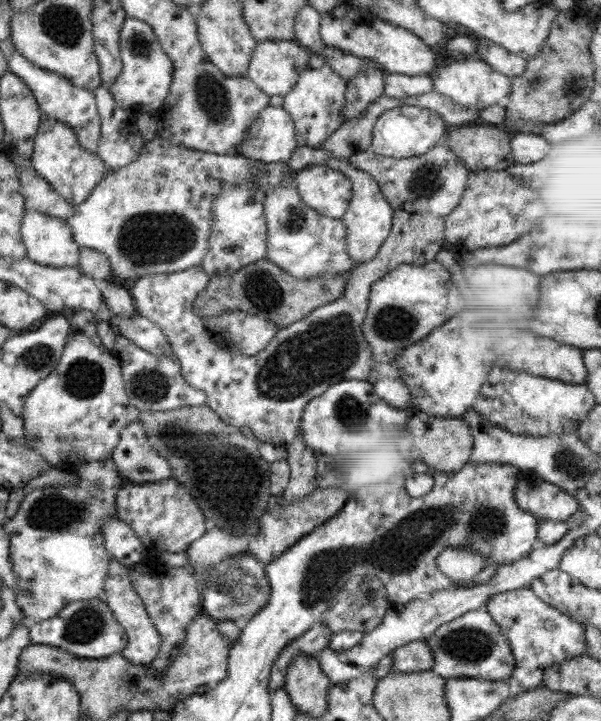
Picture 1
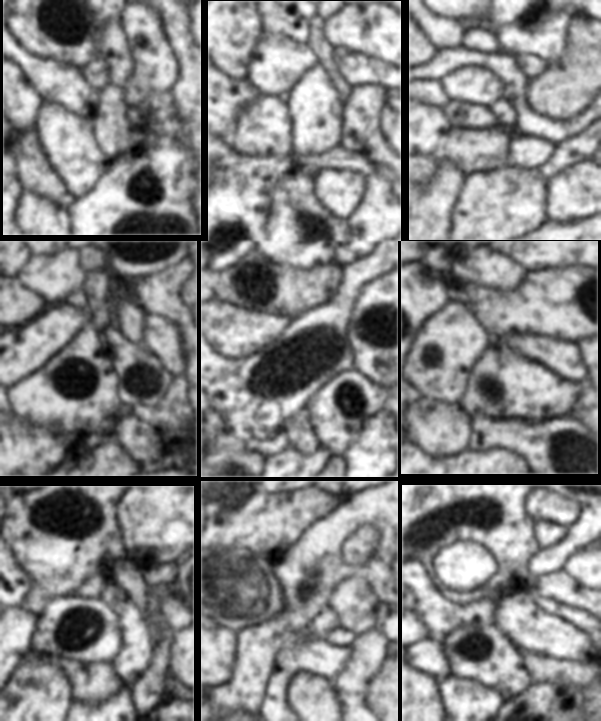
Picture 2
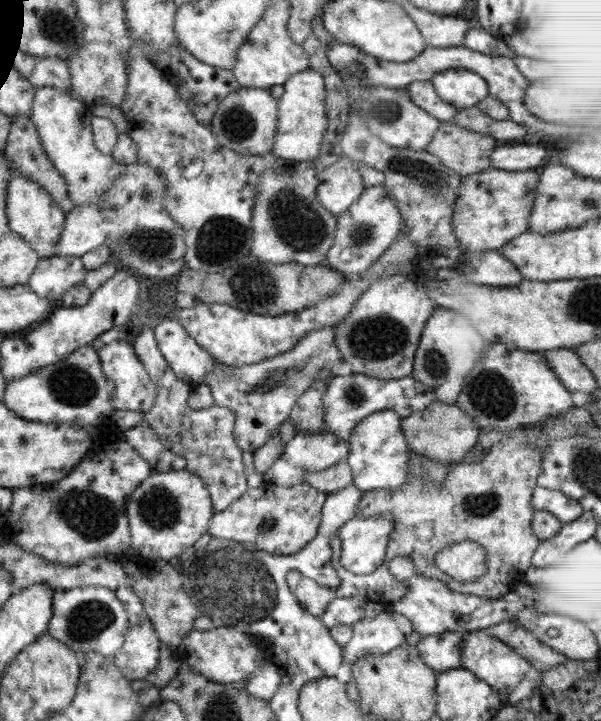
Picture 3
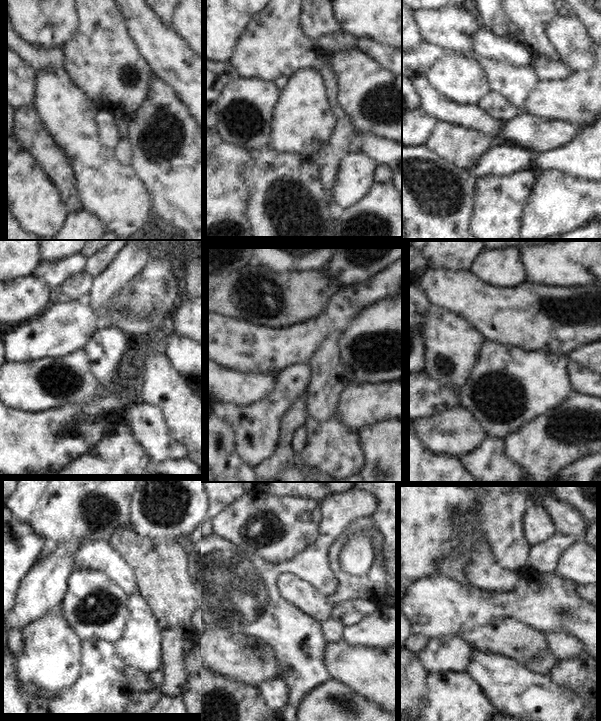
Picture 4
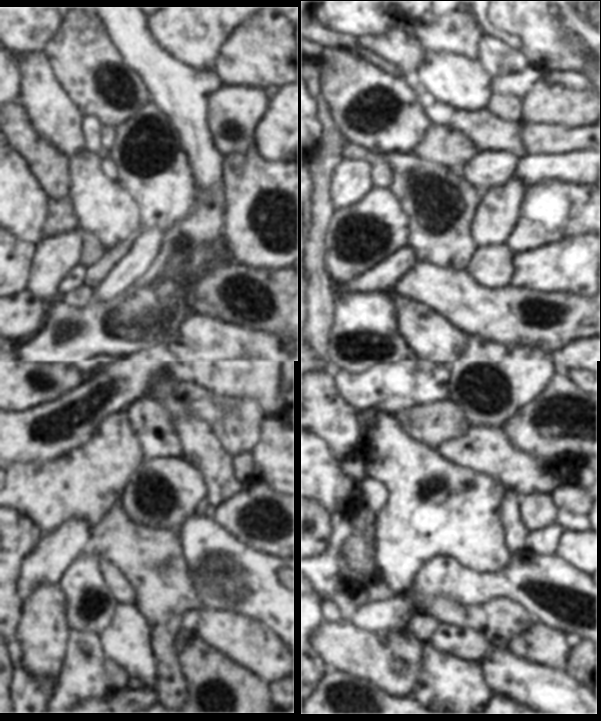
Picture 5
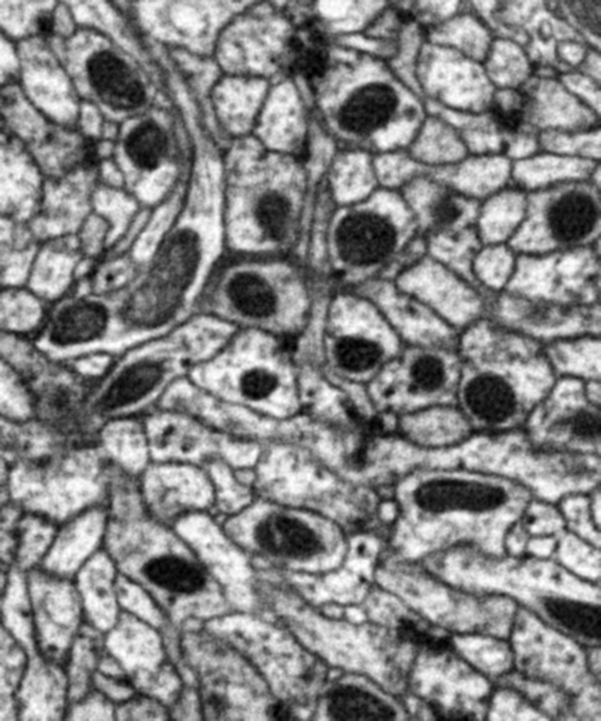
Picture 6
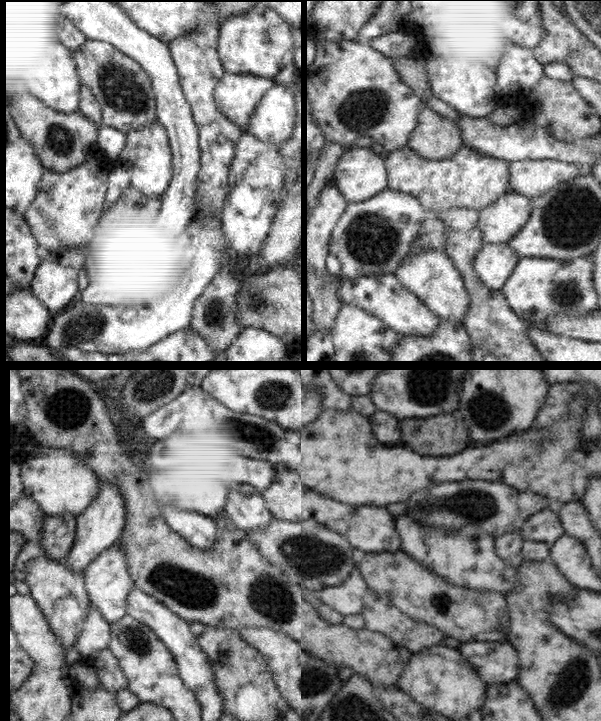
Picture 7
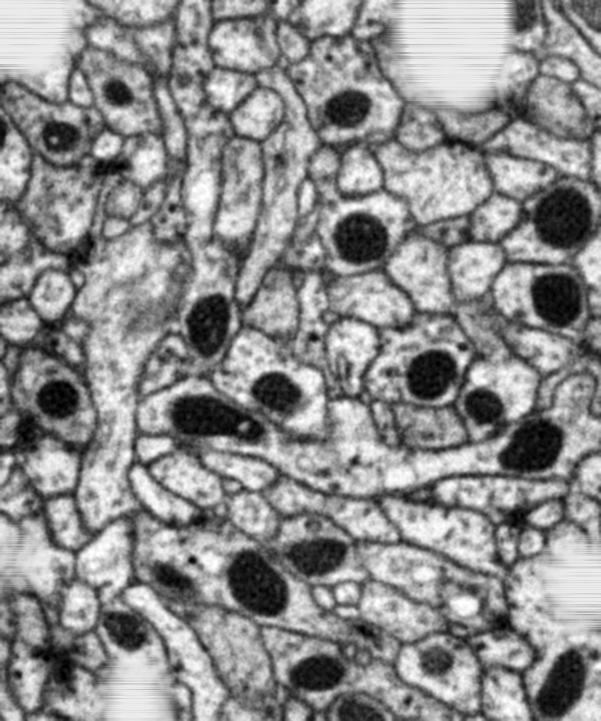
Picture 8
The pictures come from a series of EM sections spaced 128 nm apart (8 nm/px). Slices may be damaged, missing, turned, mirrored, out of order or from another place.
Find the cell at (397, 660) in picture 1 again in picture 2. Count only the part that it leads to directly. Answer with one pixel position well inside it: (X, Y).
(429, 656)

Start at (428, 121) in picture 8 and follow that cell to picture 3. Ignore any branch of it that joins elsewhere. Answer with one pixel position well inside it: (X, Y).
(464, 152)

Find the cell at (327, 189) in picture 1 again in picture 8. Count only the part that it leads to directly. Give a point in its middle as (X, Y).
(360, 174)

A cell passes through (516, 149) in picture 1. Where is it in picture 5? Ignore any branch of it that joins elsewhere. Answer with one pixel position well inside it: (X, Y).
(486, 170)

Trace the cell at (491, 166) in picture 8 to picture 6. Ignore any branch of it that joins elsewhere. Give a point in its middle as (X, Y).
(537, 172)

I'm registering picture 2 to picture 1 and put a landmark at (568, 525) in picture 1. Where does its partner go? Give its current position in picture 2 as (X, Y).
(569, 529)

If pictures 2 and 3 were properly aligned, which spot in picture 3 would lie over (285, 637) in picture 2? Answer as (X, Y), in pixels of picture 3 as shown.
(289, 637)

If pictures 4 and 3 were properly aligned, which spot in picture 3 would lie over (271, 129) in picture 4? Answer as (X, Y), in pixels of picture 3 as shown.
(265, 133)

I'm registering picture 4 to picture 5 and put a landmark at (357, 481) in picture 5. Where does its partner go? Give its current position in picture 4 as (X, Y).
(356, 490)

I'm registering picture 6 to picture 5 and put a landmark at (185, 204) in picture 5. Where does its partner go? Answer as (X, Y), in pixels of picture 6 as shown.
(188, 197)

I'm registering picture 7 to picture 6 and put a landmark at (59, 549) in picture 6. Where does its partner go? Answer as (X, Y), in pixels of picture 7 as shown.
(68, 558)

